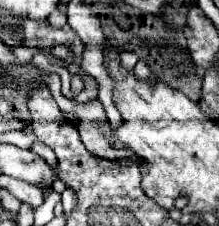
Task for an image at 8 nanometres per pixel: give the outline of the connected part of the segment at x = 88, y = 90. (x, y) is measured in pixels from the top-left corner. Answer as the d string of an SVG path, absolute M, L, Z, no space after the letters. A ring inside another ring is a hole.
M86 72L82 73L81 77L83 80L83 88L75 100L79 103L85 103L97 98L99 94L99 85L96 80Z

